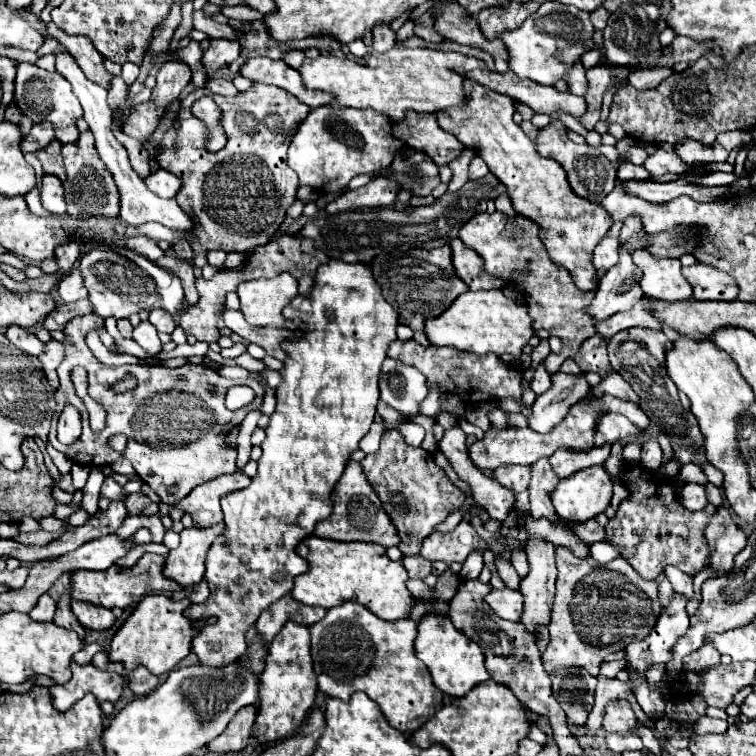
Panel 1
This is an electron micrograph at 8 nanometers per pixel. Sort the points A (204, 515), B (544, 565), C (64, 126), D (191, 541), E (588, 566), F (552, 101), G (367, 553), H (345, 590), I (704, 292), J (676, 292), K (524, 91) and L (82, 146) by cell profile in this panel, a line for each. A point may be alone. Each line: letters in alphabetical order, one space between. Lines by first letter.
A
B
C
D
E
F K
G H
I
J
L

